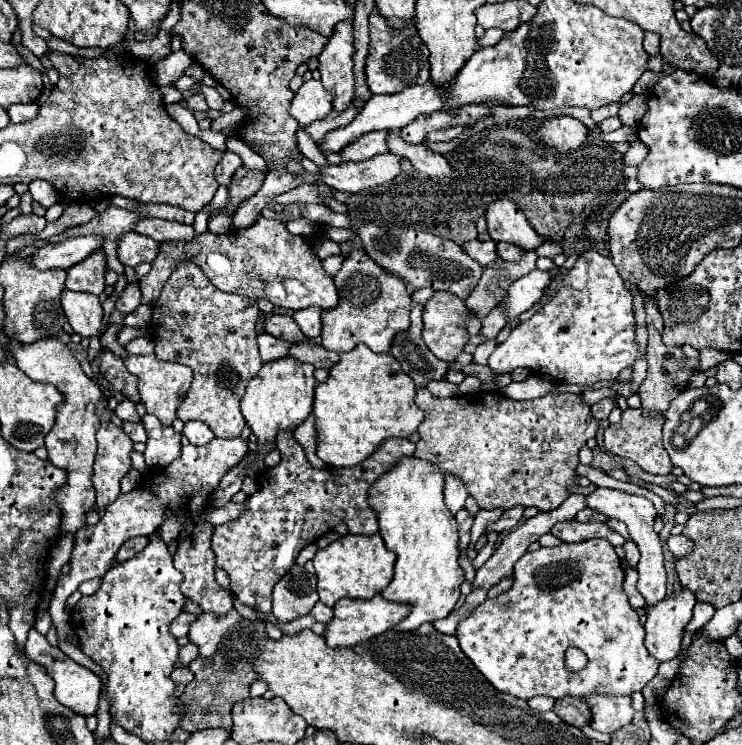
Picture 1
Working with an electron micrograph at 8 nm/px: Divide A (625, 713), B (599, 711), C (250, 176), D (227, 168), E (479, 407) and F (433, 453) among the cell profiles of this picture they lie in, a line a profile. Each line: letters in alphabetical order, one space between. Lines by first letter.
A B
C
D
E F

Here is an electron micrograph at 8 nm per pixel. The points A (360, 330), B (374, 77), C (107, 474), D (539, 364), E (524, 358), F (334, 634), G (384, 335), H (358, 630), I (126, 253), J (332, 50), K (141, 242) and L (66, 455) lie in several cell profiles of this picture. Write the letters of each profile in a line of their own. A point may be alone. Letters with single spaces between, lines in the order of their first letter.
A G
B
C
D E
F H
I K
J
L

